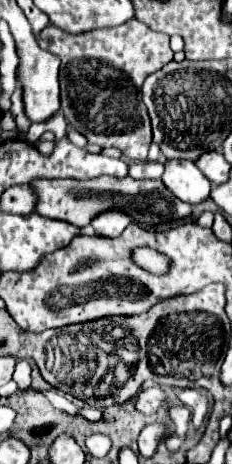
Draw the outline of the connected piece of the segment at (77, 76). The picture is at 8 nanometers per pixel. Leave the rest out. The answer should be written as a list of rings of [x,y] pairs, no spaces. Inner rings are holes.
[[[133,18],[113,30],[89,30],[89,34],[65,34],[65,30],[47,26],[37,42],[61,58],[61,112],[69,126],[79,130],[89,144],[115,146],[129,160],[145,162],[151,122],[141,100],[141,86],[149,74],[173,60],[169,36],[153,32]]]

